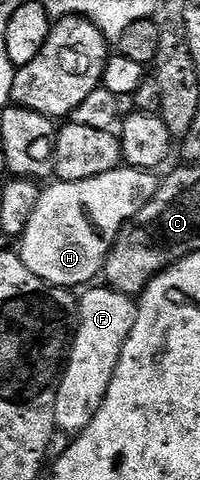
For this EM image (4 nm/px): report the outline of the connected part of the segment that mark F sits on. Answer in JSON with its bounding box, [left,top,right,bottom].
[54,285,138,433]

